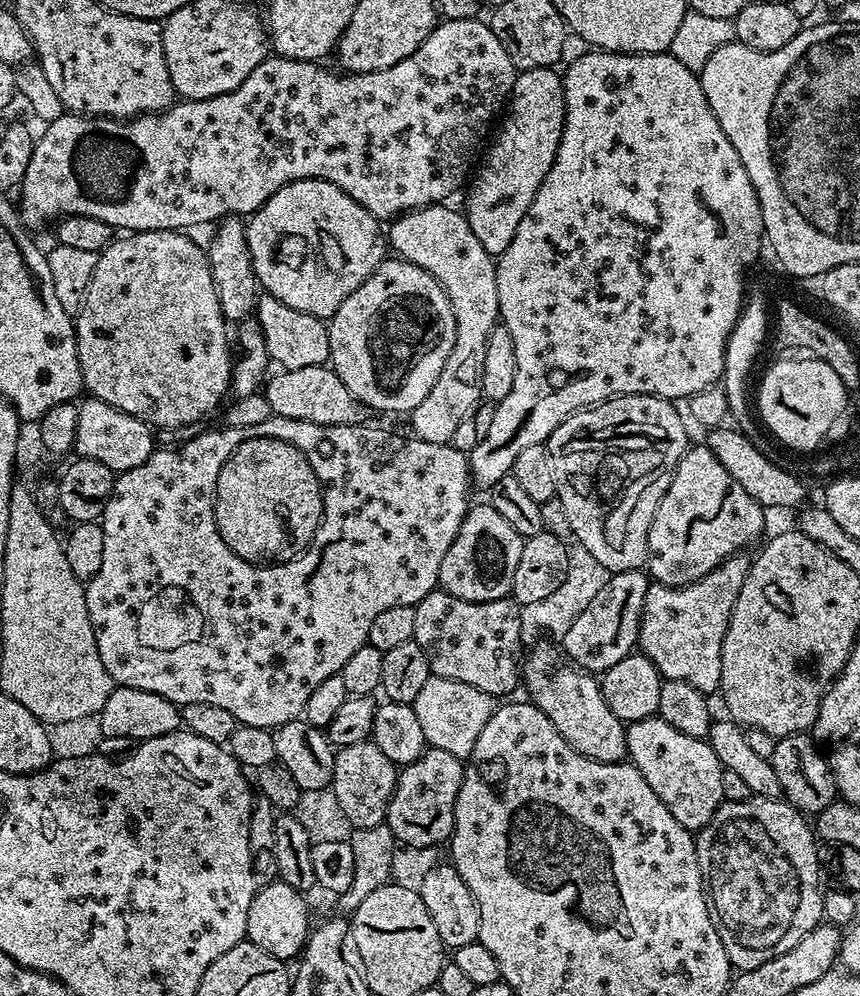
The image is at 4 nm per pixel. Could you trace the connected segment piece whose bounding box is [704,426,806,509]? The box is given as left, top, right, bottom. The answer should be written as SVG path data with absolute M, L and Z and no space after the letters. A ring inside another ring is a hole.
M721 426L711 429L705 436L707 436L704 440L705 447L710 449L723 469L746 490L746 494L758 501L762 508L794 508L798 505L801 507L805 503L803 500L806 488L798 480L800 478L762 454L739 429Z

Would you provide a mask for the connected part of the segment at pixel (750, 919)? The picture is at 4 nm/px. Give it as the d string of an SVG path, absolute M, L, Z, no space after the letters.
M752 796L747 799L725 799L720 809L714 814L714 818L710 818L708 825L700 829L694 836L698 866L704 879L704 897L708 900L708 913L714 922L714 930L718 930L718 938L722 938L722 946L726 950L728 960L733 969L740 972L749 972L758 966L762 966L762 962L770 962L774 958L786 954L786 950L790 950L790 946L798 946L798 942L802 942L802 938L806 938L806 934L814 931L824 920L824 892L822 887L820 888L820 856L816 853L818 837L813 825L811 823L808 825L804 821L807 820L805 813L799 812L793 804L789 804L783 798L771 800L765 796Z

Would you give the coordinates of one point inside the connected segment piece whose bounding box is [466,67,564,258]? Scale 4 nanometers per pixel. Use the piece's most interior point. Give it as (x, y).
(525, 148)

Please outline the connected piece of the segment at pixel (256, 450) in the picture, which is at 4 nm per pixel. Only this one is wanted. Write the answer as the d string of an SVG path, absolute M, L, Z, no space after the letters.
M249 435L226 458L222 470L218 474L216 483L216 518L217 521L224 520L244 520L248 528L256 528L260 520L264 520L264 536L252 532L248 540L252 544L257 544L257 561L265 565L294 560L301 552L307 548L308 544L316 536L316 531L320 525L320 517L324 514L324 498L322 495L322 485L310 462L290 442L282 442L278 438L269 436Z

